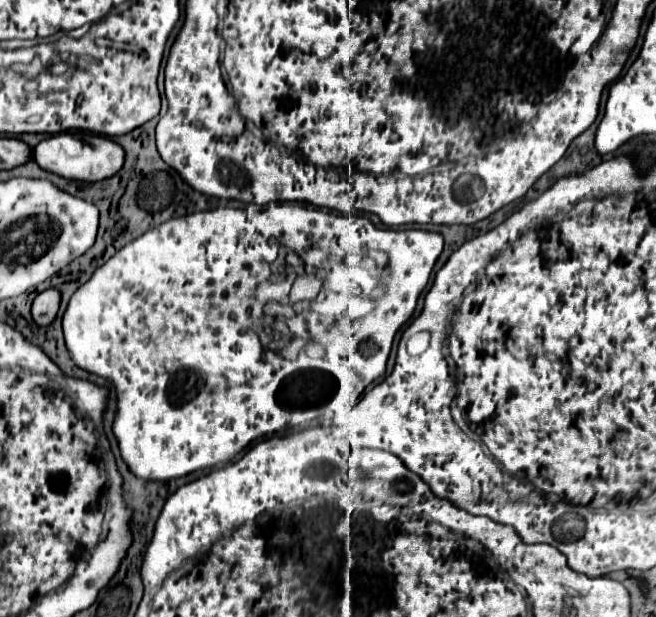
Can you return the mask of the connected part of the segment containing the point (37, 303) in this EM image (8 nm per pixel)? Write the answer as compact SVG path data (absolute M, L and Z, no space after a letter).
M45 289L43 293L39 293L33 301L33 307L31 307L33 321L39 327L49 325L59 311L59 301L61 301L61 295L57 289Z

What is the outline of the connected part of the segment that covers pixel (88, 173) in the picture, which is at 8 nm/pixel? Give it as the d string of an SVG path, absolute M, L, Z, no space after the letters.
M57 133L49 139L43 139L33 149L33 159L39 163L41 169L51 171L55 175L75 179L75 181L103 181L115 175L125 159L125 151L121 145L107 137L89 135L89 133Z

